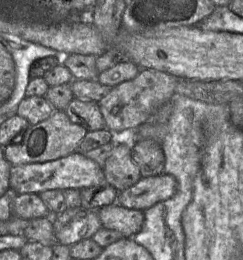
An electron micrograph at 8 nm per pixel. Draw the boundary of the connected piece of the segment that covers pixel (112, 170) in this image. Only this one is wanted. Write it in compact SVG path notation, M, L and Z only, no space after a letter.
M115 144L103 167L105 182L118 192L131 187L141 178L139 167L132 159L130 144Z

